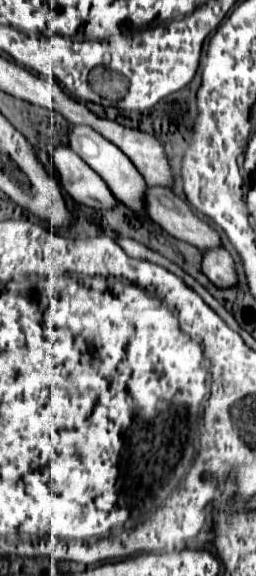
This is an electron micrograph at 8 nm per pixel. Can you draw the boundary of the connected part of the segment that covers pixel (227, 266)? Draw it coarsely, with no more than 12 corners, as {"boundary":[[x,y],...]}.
{"boundary":[[224,248],[206,250],[202,272],[218,288],[238,284],[236,262]]}

